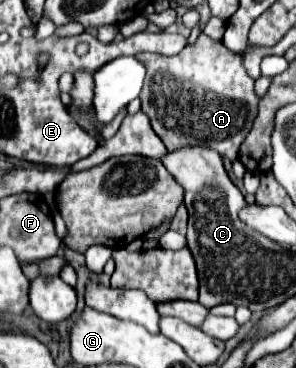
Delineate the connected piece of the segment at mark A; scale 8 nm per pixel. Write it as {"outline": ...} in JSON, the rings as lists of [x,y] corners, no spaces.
{"outline":[[[201,33],[195,45],[185,47],[181,53],[167,57],[157,53],[141,53],[137,59],[147,67],[145,87],[139,95],[141,107],[151,121],[153,131],[165,143],[169,151],[177,151],[181,147],[209,147],[227,159],[235,159],[239,145],[243,143],[245,135],[251,131],[253,121],[257,117],[257,103],[259,95],[255,93],[255,81],[247,75],[241,55],[229,51],[219,39],[211,39]]]}

